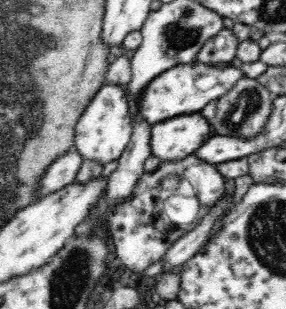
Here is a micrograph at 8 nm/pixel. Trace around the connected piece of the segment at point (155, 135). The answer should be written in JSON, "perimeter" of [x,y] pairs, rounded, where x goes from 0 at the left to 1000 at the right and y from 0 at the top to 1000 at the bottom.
{"perimeter":[[[703,366],[640,369],[570,388],[524,414],[524,498],[559,524],[643,518],[745,434]]]}

